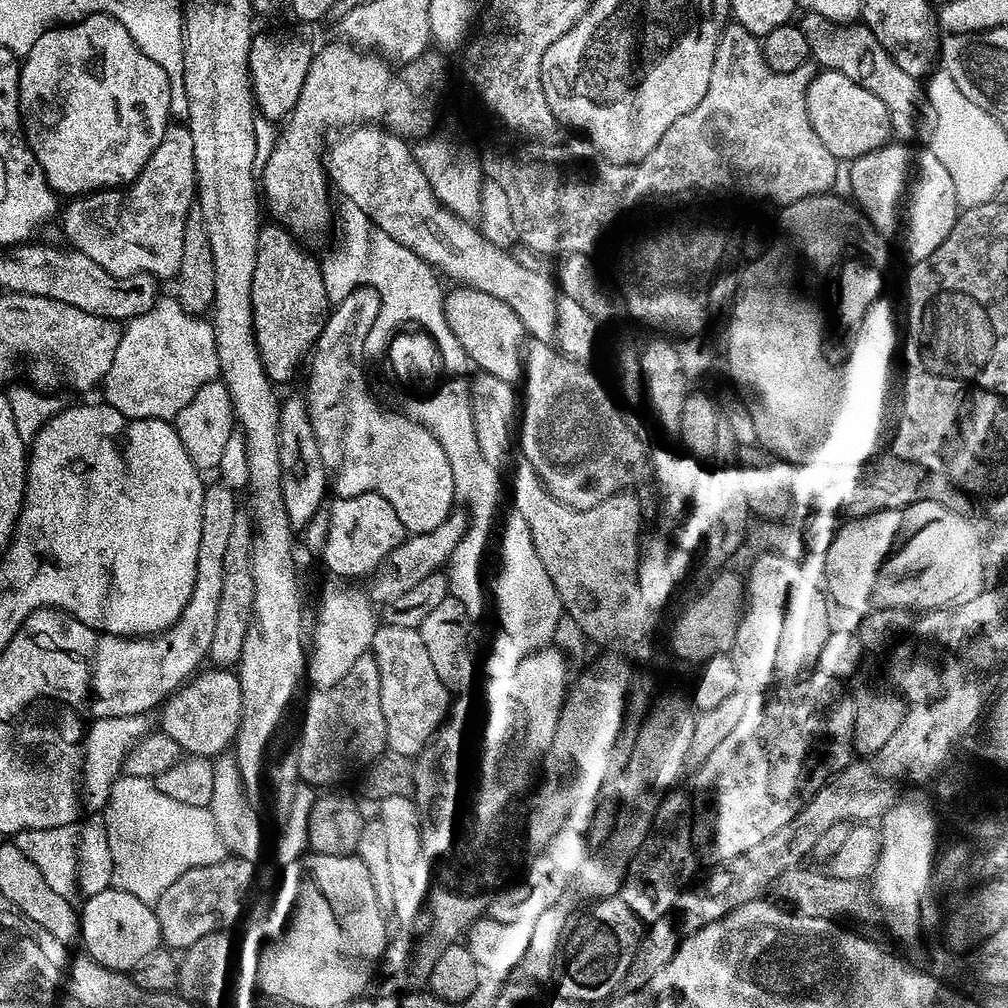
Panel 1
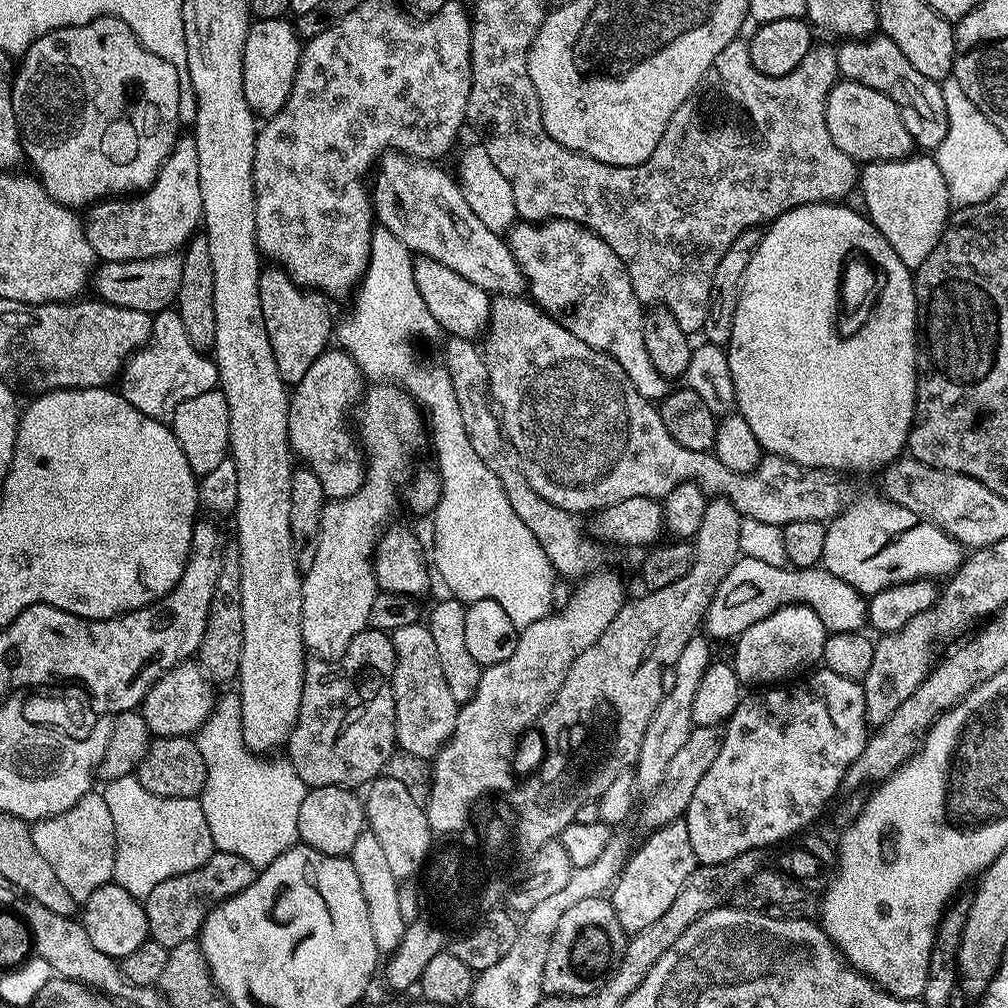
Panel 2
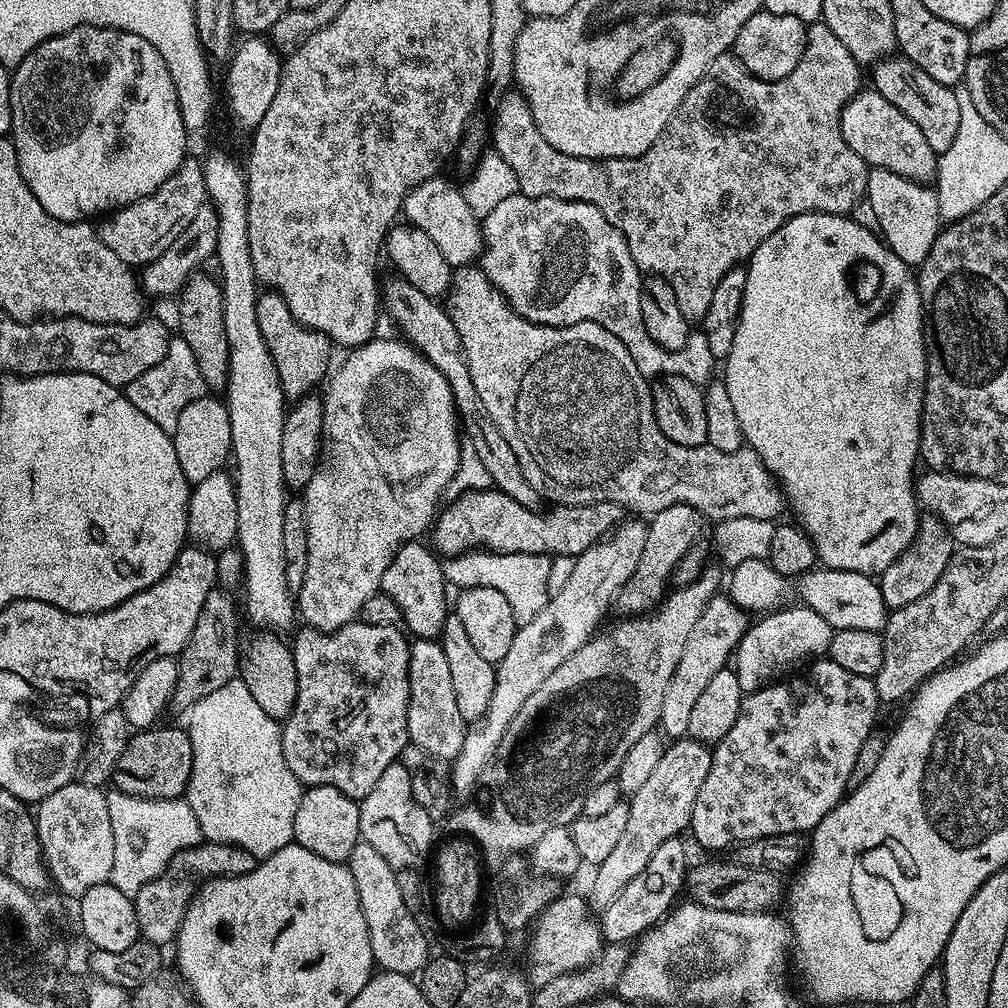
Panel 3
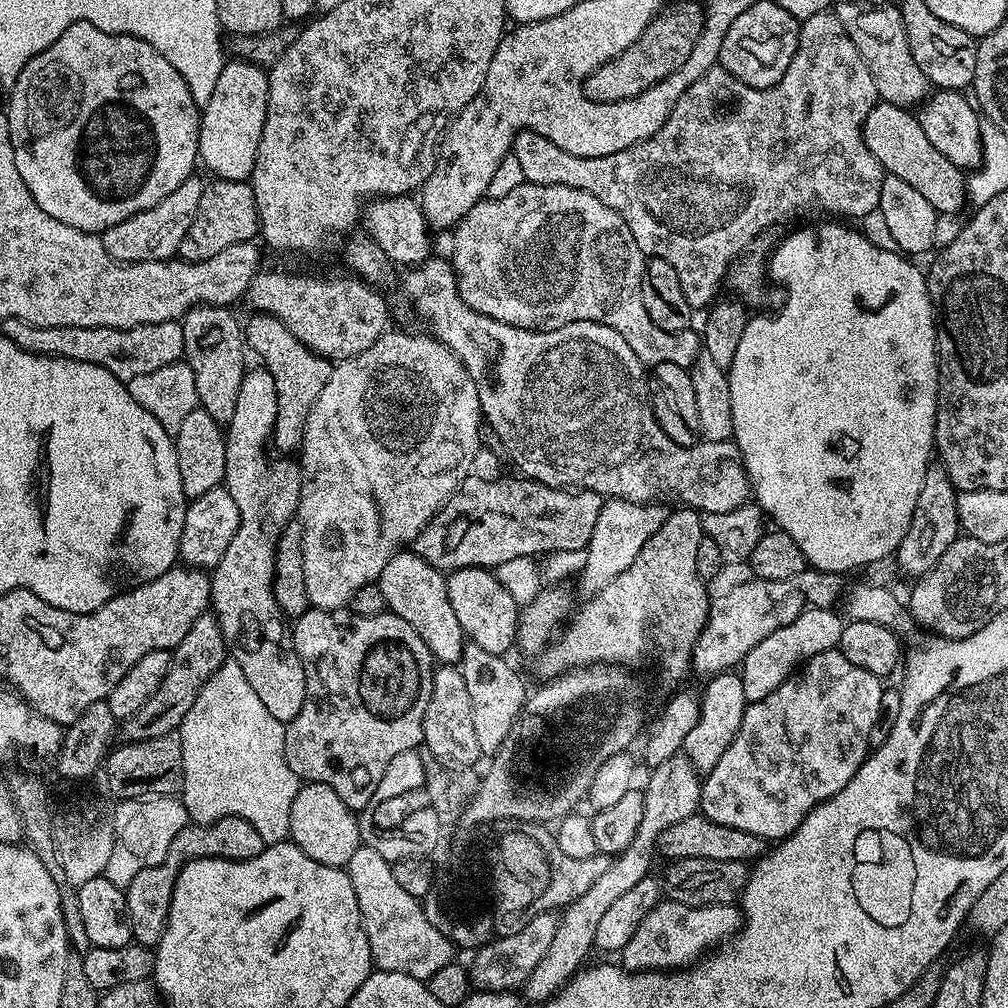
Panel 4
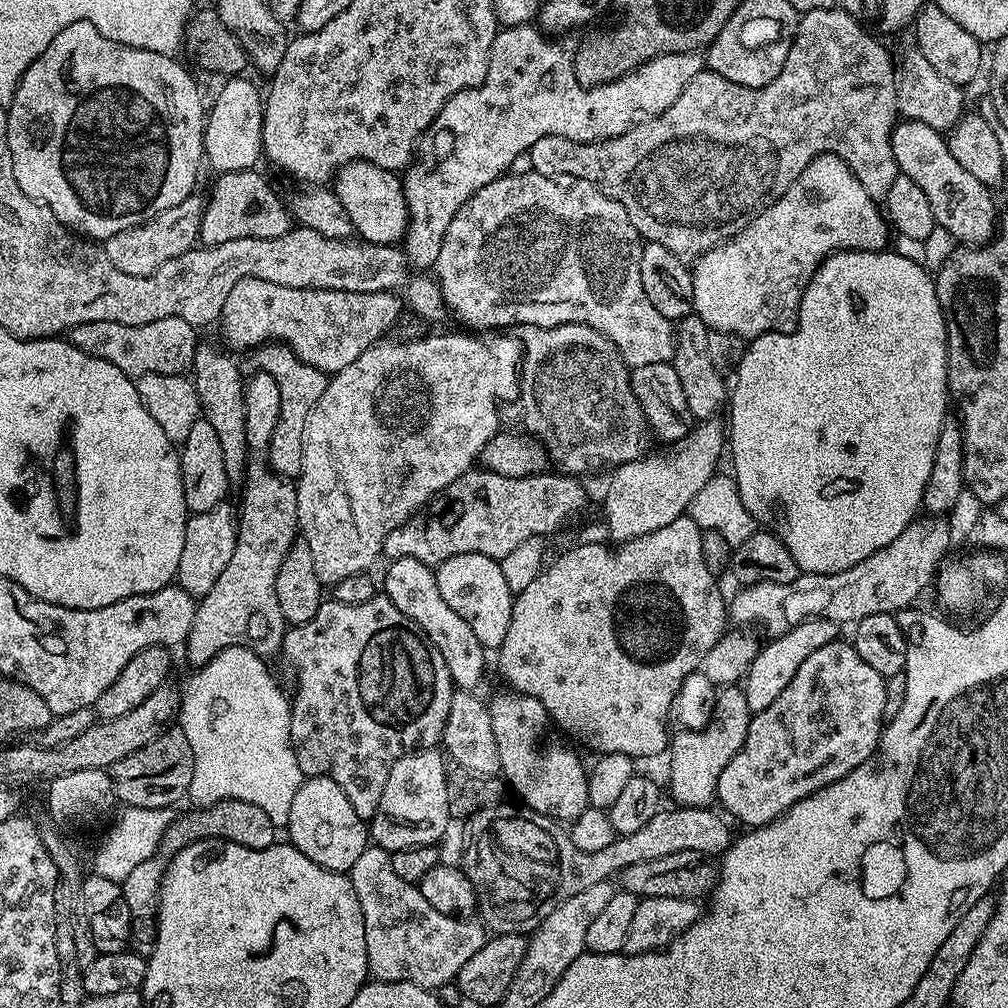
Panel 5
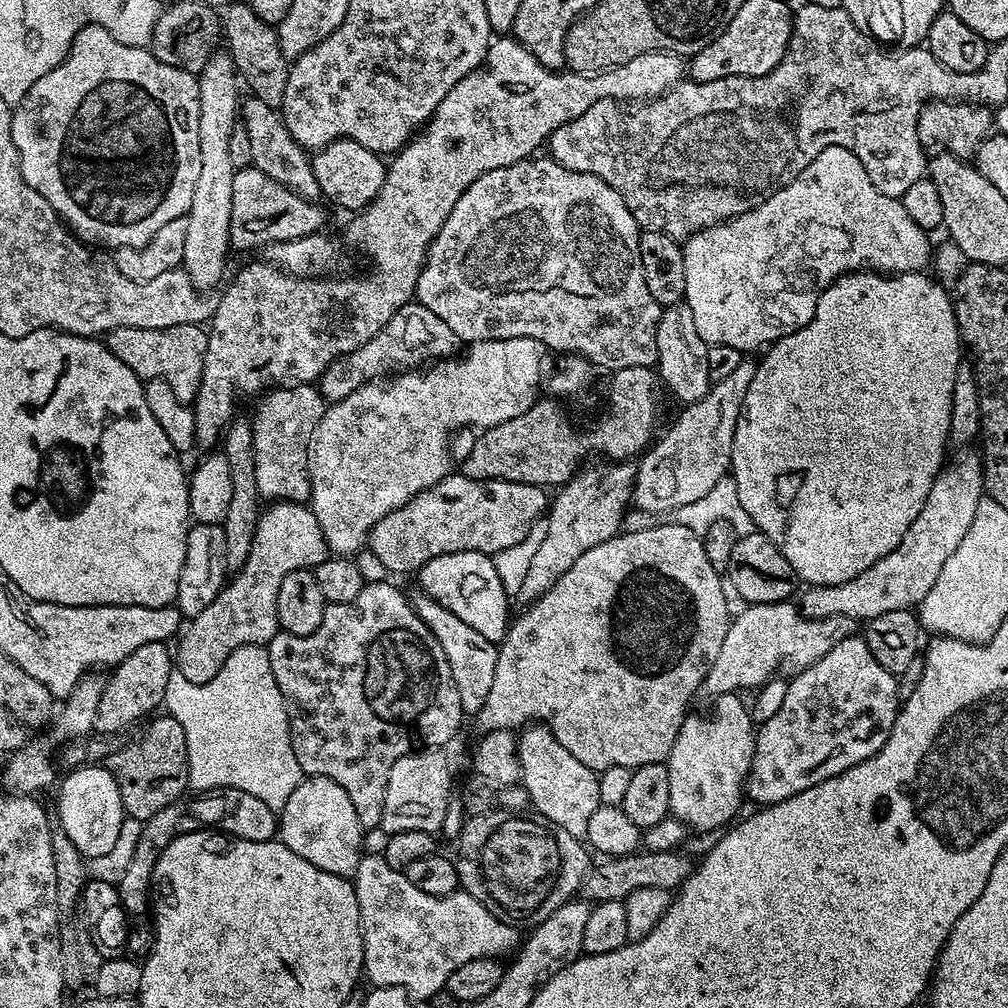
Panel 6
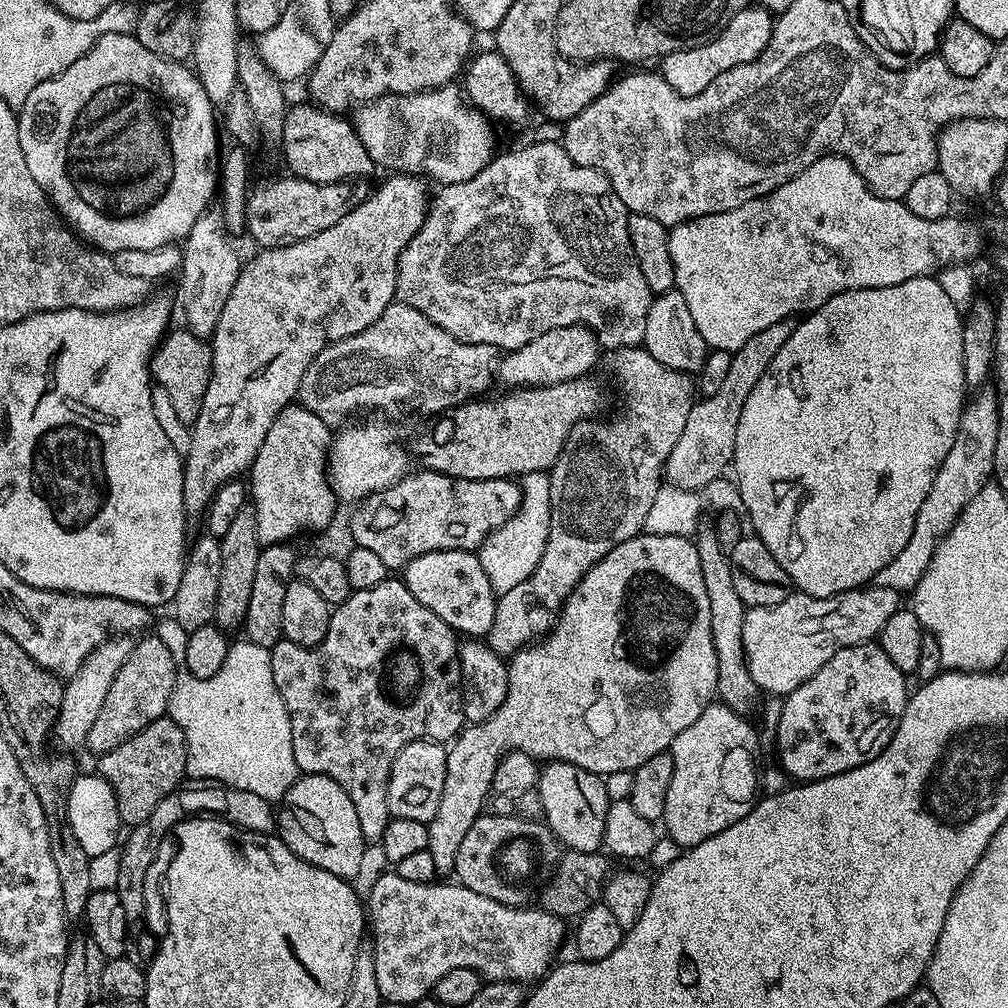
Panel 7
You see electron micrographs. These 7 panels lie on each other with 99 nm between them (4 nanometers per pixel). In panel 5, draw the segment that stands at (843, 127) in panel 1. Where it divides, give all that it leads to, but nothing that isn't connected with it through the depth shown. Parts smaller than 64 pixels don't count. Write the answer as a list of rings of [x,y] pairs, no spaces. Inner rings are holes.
[[[901,119],[892,129],[892,149],[894,150],[894,162],[900,167],[900,175],[910,178],[910,182],[916,183],[926,194],[934,210],[934,218],[939,227],[945,228],[951,236],[964,246],[979,246],[987,244],[996,234],[998,227],[998,207],[993,193],[974,174],[966,174],[966,170],[950,154],[945,133],[926,126],[926,122]]]

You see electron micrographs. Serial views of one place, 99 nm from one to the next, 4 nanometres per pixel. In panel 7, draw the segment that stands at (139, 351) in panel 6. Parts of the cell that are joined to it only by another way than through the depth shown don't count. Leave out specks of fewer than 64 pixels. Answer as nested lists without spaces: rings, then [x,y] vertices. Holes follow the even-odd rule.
[[[187,330],[175,332],[169,331],[164,339],[156,346],[150,361],[150,375],[162,390],[166,390],[166,394],[170,394],[170,402],[174,406],[174,410],[178,414],[178,419],[186,425],[192,425],[198,418],[198,414],[202,410],[202,398],[206,398],[206,386],[210,382],[210,374],[212,373],[212,345],[203,336],[196,336]]]

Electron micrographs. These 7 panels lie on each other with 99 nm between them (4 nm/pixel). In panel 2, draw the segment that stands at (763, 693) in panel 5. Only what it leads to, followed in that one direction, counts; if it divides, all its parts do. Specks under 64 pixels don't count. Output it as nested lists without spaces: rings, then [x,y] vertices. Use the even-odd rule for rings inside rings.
[[[787,604],[778,609],[762,622],[754,622],[735,641],[736,660],[734,667],[741,685],[768,686],[780,682],[783,676],[796,672],[799,668],[807,669],[821,659],[824,654],[826,633],[821,619],[809,607],[801,604]],[[772,680],[772,681],[771,681]]]

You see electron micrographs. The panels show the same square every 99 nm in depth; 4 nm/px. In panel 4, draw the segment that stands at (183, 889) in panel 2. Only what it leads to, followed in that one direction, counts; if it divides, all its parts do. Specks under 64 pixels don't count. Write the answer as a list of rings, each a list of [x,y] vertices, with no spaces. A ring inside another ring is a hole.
[[[231,816],[222,818],[217,824],[187,823],[170,844],[165,858],[157,865],[141,870],[134,882],[124,889],[124,897],[128,903],[128,917],[132,920],[133,941],[147,948],[155,949],[164,933],[164,923],[168,920],[172,905],[172,887],[176,876],[192,860],[198,858],[226,858],[227,860],[249,860],[262,854],[265,848],[262,834],[246,822],[246,818]]]

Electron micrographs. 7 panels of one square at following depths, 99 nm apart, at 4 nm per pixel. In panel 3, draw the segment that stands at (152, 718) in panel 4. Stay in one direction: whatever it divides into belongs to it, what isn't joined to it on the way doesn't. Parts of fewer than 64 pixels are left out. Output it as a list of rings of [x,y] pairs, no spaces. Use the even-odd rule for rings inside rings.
[[[217,586],[210,590],[210,594],[206,594],[206,602],[202,602],[202,611],[198,613],[198,622],[194,622],[194,631],[177,657],[179,680],[175,684],[170,702],[174,712],[187,712],[211,691],[218,690],[226,682],[235,679],[239,673],[242,658],[242,612],[238,607],[237,597],[235,600],[228,592],[231,591],[227,587]]]

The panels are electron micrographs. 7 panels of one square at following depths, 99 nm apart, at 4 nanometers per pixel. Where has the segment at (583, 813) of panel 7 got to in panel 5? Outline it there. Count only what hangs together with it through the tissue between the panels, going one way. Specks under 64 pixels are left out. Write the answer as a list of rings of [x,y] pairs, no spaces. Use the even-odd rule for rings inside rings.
[[[504,690],[487,705],[497,742],[499,771],[503,779],[521,796],[523,807],[541,812],[557,822],[577,820],[589,808],[588,768],[566,748],[544,744],[540,739],[550,727],[550,717],[538,698]]]

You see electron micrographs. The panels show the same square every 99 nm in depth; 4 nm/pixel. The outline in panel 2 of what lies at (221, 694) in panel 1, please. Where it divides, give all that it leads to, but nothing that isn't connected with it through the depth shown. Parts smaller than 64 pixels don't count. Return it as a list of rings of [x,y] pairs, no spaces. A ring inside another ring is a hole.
[[[195,659],[176,664],[169,672],[162,674],[146,694],[138,709],[153,737],[192,736],[199,733],[201,726],[216,707],[217,693],[212,693],[214,684],[205,675]]]

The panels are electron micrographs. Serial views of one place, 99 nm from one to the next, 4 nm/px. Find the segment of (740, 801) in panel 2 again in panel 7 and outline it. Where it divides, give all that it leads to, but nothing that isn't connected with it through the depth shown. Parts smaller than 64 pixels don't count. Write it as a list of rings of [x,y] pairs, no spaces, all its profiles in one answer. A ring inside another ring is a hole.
[[[879,643],[855,644],[849,648],[838,650],[838,654],[834,654],[834,658],[830,658],[830,662],[826,662],[826,666],[822,666],[822,670],[818,670],[818,674],[814,674],[797,689],[794,689],[792,693],[783,697],[784,705],[781,706],[780,717],[776,720],[776,756],[780,759],[785,774],[793,776],[793,781],[796,782],[821,780],[822,778],[830,778],[834,774],[848,772],[852,768],[870,762],[878,754],[882,754],[882,750],[890,742],[890,738],[908,705],[910,687],[908,688],[908,684],[904,680],[907,680],[905,673],[900,672],[898,666],[894,666],[894,662],[890,662],[890,658],[886,658],[886,650],[882,650]]]

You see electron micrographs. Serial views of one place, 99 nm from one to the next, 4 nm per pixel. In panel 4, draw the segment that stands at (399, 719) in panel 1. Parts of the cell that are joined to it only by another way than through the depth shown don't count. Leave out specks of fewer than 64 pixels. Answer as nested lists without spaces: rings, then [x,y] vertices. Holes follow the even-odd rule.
[[[441,665],[433,673],[431,700],[428,703],[426,714],[423,718],[423,738],[425,749],[428,748],[431,752],[429,755],[441,762],[462,765],[464,767],[475,767],[478,764],[478,758],[481,759],[482,753],[478,746],[478,737],[475,735],[470,694],[467,693],[466,682],[462,678],[459,667],[455,665]]]

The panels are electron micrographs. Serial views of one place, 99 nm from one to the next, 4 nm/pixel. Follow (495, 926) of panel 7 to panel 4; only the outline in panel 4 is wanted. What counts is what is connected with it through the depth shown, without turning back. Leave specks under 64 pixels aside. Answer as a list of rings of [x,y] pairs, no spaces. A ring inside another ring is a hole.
[[[361,844],[358,850],[354,850],[354,858],[350,858],[346,871],[354,886],[354,898],[358,898],[358,910],[364,923],[366,938],[370,942],[372,963],[379,971],[406,974],[410,978],[426,982],[434,974],[438,974],[442,966],[453,963],[454,945],[441,930],[438,930],[437,926],[430,924],[430,920],[424,913],[423,903],[406,894],[406,891],[398,886],[397,879],[392,873],[392,864],[386,858],[382,858],[378,850],[370,850],[370,846]]]

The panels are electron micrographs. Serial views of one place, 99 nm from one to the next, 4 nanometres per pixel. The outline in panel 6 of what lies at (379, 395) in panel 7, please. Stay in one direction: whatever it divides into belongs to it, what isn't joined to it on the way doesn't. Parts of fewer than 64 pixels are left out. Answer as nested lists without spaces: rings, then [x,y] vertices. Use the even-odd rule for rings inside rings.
[[[418,302],[402,306],[402,310],[395,312],[362,346],[358,346],[350,354],[338,357],[324,373],[320,375],[318,387],[325,401],[335,402],[346,398],[358,386],[369,384],[372,380],[379,380],[389,374],[395,374],[401,370],[416,370],[421,366],[427,366],[437,360],[451,357],[457,351],[458,337],[438,314],[426,310]]]

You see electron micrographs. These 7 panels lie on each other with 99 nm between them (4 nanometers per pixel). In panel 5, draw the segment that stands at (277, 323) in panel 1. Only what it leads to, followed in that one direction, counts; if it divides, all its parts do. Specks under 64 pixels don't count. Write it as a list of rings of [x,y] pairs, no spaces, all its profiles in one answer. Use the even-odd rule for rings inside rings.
[[[283,342],[261,344],[251,353],[251,356],[253,364],[251,367],[262,372],[269,372],[274,382],[278,382],[280,395],[278,422],[272,431],[266,453],[268,467],[285,478],[299,477],[302,470],[302,434],[306,426],[306,418],[310,418],[310,410],[314,410],[318,398],[326,394],[329,373],[302,362],[302,358],[298,358],[298,354],[294,354],[294,350]]]

